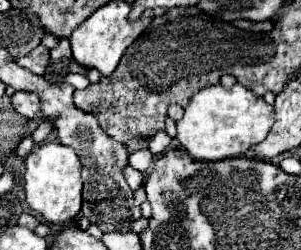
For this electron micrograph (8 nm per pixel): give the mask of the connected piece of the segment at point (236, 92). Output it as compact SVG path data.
M220 83L200 89L190 97L184 109L184 117L178 121L178 143L198 161L220 161L244 155L252 145L266 139L274 123L274 107L264 103L244 85L236 83L232 89L224 89Z

